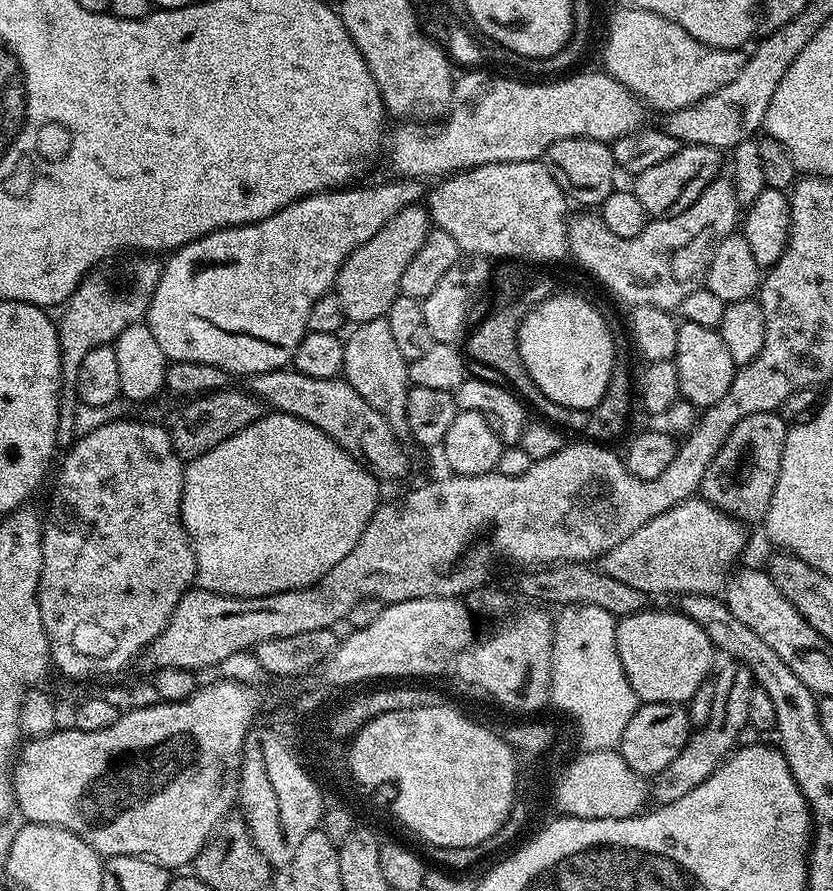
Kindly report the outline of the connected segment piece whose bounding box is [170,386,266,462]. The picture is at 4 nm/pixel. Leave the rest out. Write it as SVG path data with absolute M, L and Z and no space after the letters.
M235 386L189 399L185 404L188 405L181 410L180 417L170 424L172 448L185 462L214 450L218 442L226 442L226 438L238 434L238 430L246 430L246 426L250 426L266 412L265 405L261 404L257 396L247 390L239 392Z

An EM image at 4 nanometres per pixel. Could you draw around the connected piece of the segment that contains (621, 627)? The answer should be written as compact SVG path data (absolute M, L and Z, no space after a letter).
M652 606L629 616L619 617L616 622L616 645L618 658L622 658L622 670L626 670L626 678L634 690L637 701L646 704L662 702L687 705L694 690L698 690L698 686L702 686L702 682L709 679L714 672L714 649L706 630L679 610L663 612L662 609Z

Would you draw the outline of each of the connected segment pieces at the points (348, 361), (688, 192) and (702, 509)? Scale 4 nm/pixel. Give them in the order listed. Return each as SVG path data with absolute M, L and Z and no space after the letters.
M387 319L371 320L365 324L357 324L353 332L344 340L343 379L347 380L378 414L386 418L393 429L400 430L406 425L406 398L410 381L408 378L408 361L402 358L394 333L390 331Z
M689 144L682 146L666 162L658 162L658 166L650 166L650 170L642 170L642 174L634 177L630 191L646 206L649 217L677 216L682 214L706 190L706 186L717 179L720 168L721 149L710 146Z
M703 498L684 500L670 510L650 518L646 526L638 526L638 530L634 530L630 538L618 542L614 550L600 557L598 568L610 578L616 578L626 586L632 586L652 598L662 595L663 592L676 592L675 594L689 592L714 596L723 593L734 569L741 563L740 555L748 544L748 532L744 528L747 527L741 521L719 512L714 505Z

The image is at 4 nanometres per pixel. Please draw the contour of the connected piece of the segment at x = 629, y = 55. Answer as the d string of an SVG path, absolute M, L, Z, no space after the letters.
M625 6L613 14L612 21L608 24L608 41L604 44L602 68L608 75L622 82L622 86L626 86L634 95L640 97L649 109L657 108L660 114L667 114L690 106L733 81L743 61L743 53L737 49L710 47L708 44L698 42L690 34L686 34L682 26L650 10Z

